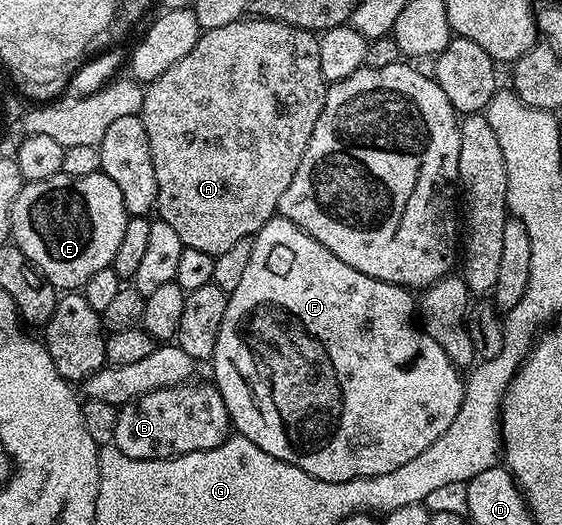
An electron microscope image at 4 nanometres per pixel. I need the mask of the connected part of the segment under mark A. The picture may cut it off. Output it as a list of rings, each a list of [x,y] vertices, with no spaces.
[[[242,18],[231,22],[231,26],[204,29],[201,37],[197,39],[197,45],[191,50],[191,54],[179,58],[179,62],[175,62],[175,66],[171,66],[171,70],[163,70],[163,74],[159,74],[159,78],[150,80],[144,85],[145,97],[143,98],[143,106],[141,107],[139,115],[143,126],[147,126],[147,142],[151,146],[151,162],[155,166],[155,182],[157,183],[157,207],[155,212],[160,220],[167,222],[167,226],[172,226],[172,228],[175,229],[175,234],[179,234],[179,242],[183,242],[186,248],[203,250],[207,254],[218,256],[219,254],[223,254],[223,250],[230,248],[231,242],[239,242],[239,238],[256,236],[260,228],[262,228],[272,216],[278,215],[277,207],[279,206],[279,198],[283,198],[283,190],[287,190],[287,186],[291,186],[291,178],[295,178],[295,170],[299,170],[299,162],[307,150],[307,142],[311,142],[311,130],[315,130],[315,122],[319,122],[319,114],[323,110],[327,82],[323,78],[323,70],[319,70],[319,46],[317,42],[318,37],[314,35],[314,33],[303,30],[302,28],[296,28],[290,24],[284,24],[278,20]]]

